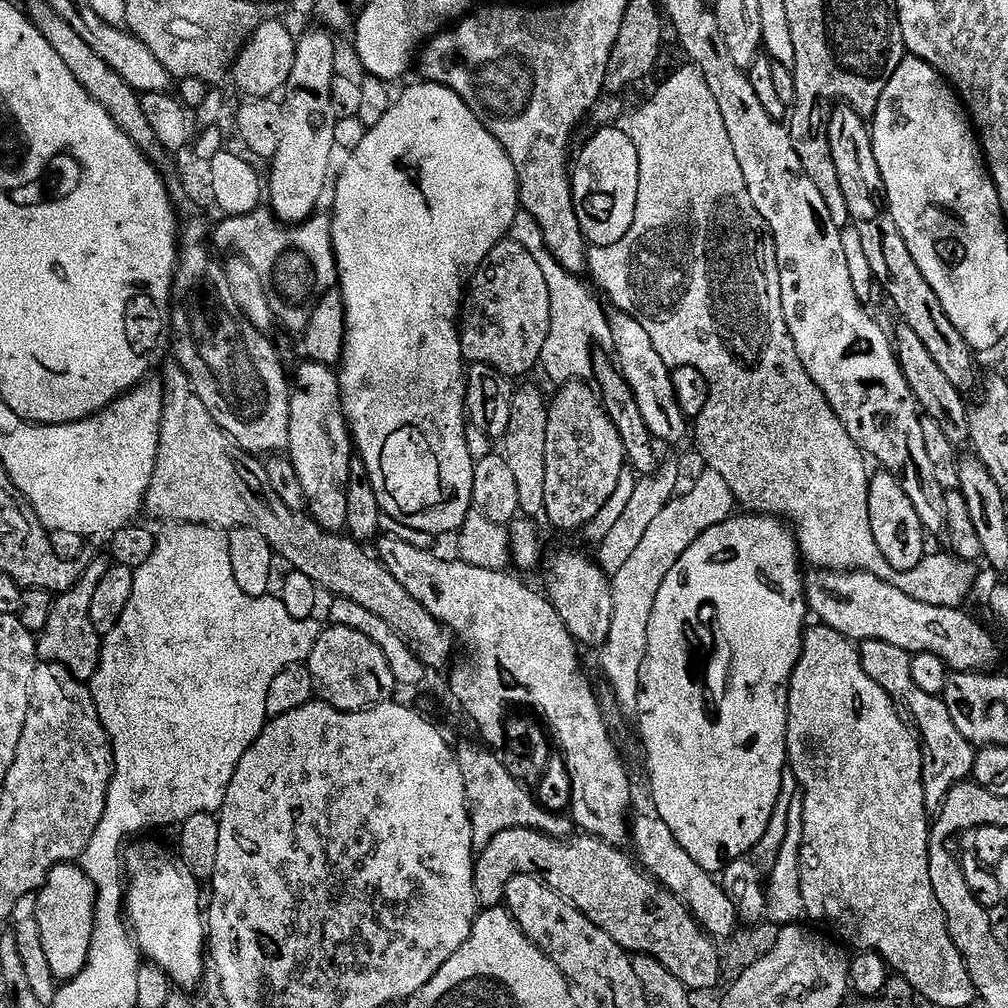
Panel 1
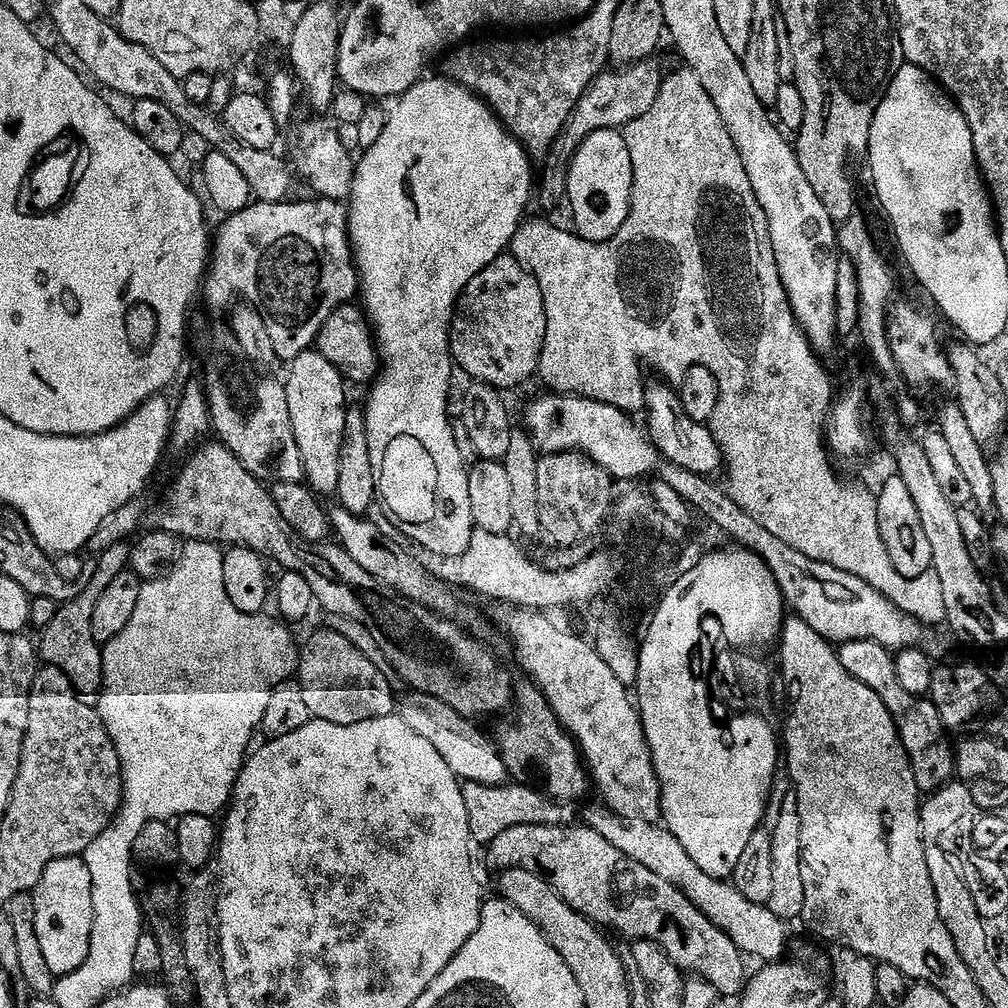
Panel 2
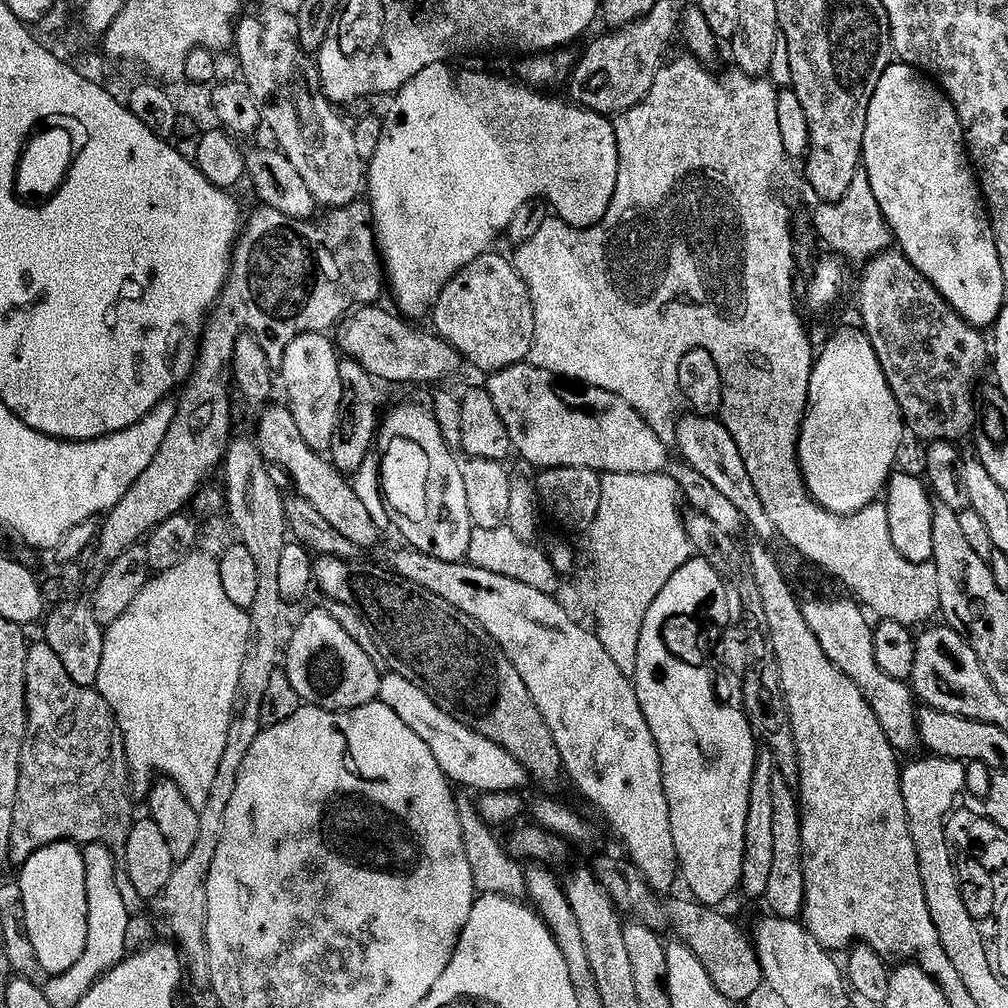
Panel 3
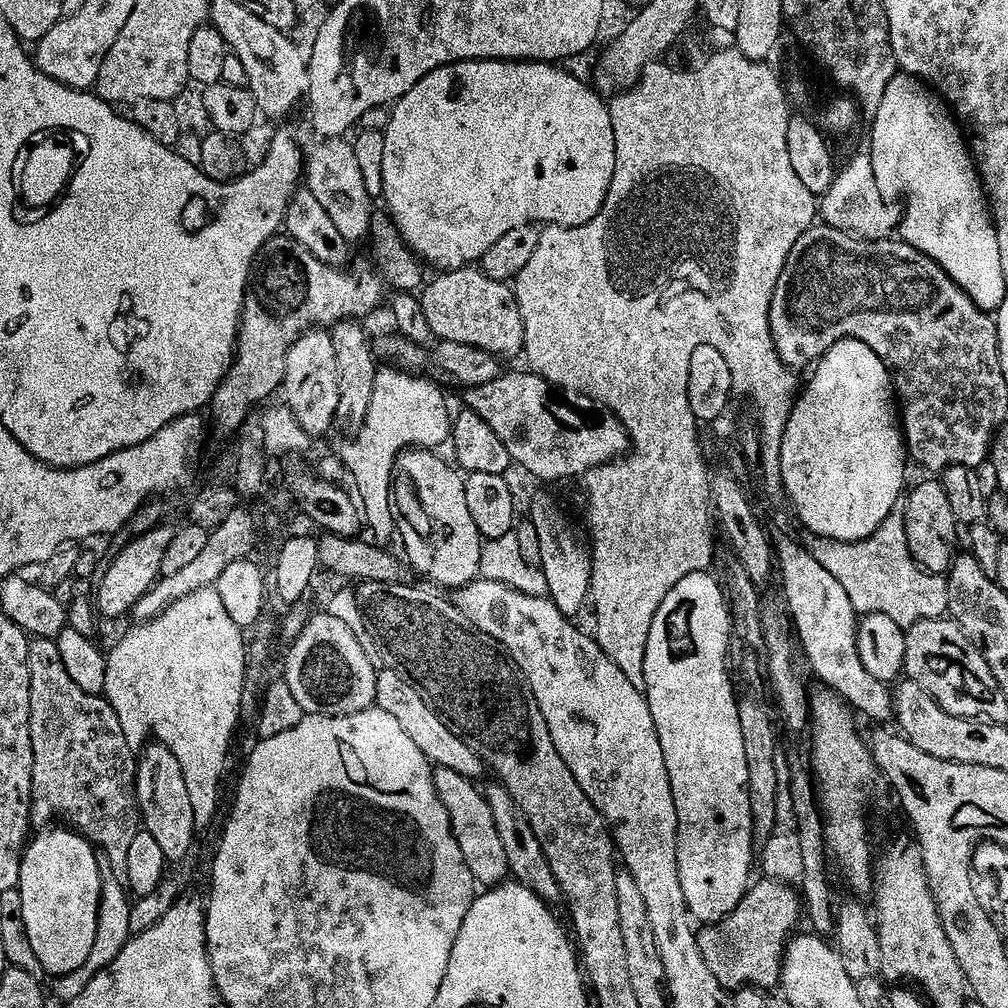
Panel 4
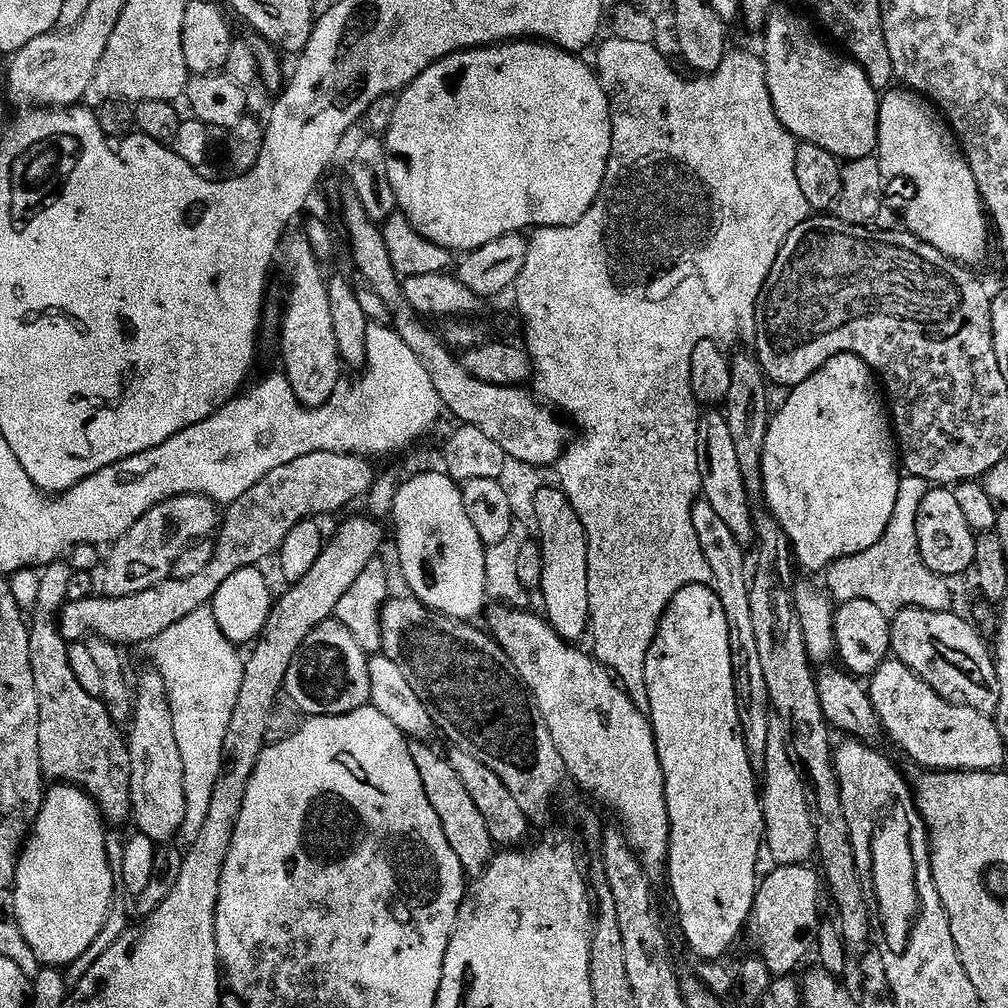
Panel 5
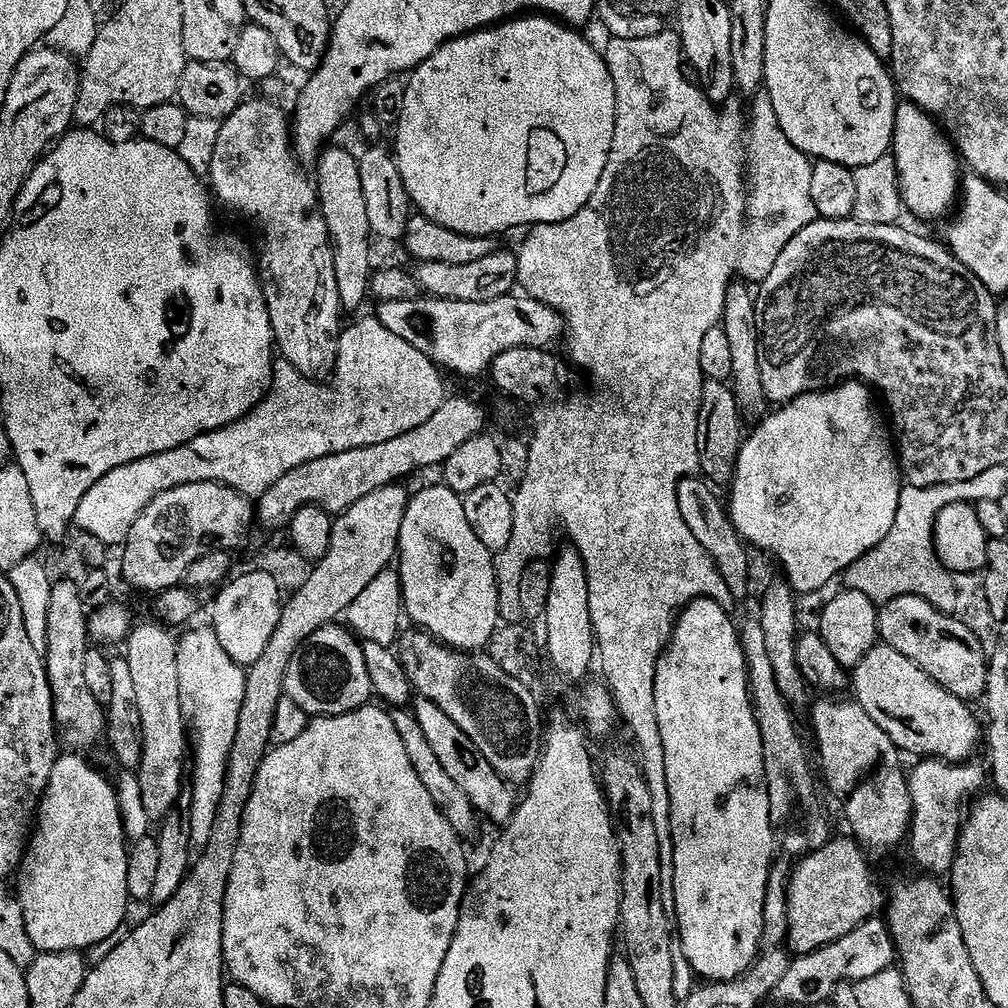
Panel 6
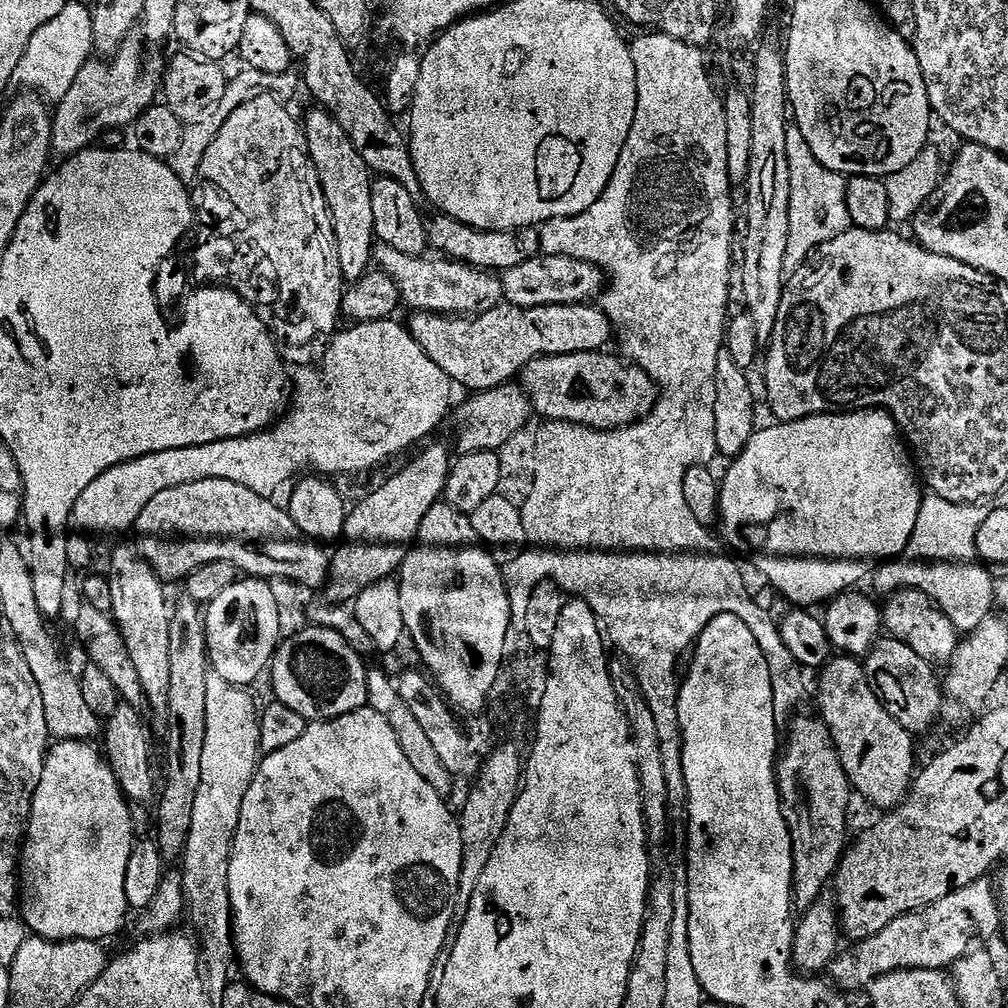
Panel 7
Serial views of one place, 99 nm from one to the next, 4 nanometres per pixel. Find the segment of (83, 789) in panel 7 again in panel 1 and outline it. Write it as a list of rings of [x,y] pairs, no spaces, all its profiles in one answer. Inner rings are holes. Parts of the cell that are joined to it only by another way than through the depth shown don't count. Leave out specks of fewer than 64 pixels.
[[[60,865],[48,876],[48,883],[40,889],[34,900],[38,930],[42,930],[42,947],[46,949],[46,958],[50,961],[50,970],[54,970],[57,981],[71,982],[83,972],[88,955],[92,949],[94,934],[94,914],[96,913],[96,891],[92,880],[83,867]]]

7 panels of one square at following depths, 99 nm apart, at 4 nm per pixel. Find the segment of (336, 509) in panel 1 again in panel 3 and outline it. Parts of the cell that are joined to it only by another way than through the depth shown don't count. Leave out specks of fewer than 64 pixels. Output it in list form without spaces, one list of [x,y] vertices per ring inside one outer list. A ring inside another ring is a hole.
[[[309,334],[298,336],[288,343],[284,349],[284,358],[279,361],[278,368],[284,371],[284,384],[288,387],[286,407],[292,412],[294,422],[298,422],[298,430],[302,438],[306,438],[306,446],[315,452],[324,454],[331,449],[332,439],[340,421],[340,407],[342,406],[342,374],[340,373],[341,353],[331,339],[324,334]]]

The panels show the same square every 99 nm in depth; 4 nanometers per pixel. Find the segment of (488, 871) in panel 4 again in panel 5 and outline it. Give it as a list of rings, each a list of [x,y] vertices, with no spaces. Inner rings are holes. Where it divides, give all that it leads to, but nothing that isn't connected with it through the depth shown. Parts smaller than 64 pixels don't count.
[[[428,742],[409,743],[410,758],[414,758],[414,766],[418,766],[418,775],[422,777],[422,786],[426,790],[426,798],[438,810],[438,818],[442,822],[442,830],[446,834],[446,842],[450,842],[450,850],[458,854],[458,862],[462,862],[464,875],[468,878],[481,876],[494,855],[494,845],[490,838],[490,830],[486,830],[486,821],[474,806],[474,798],[470,798],[466,786],[458,779],[454,766],[447,755],[435,752]]]

